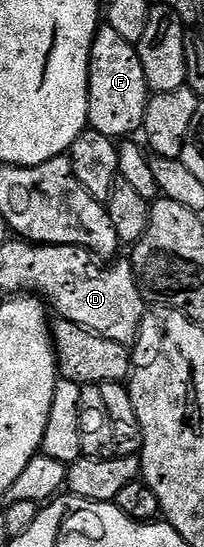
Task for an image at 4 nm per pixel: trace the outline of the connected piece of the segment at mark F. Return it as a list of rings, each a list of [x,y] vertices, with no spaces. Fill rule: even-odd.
[[[108,23],[97,30],[89,56],[89,123],[88,128],[114,139],[125,139],[145,123],[151,90],[136,44],[118,35]]]

